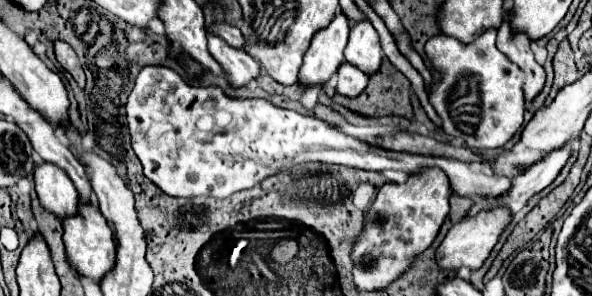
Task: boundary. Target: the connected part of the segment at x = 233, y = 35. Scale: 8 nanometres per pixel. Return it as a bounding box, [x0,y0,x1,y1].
[216,21,244,47]

